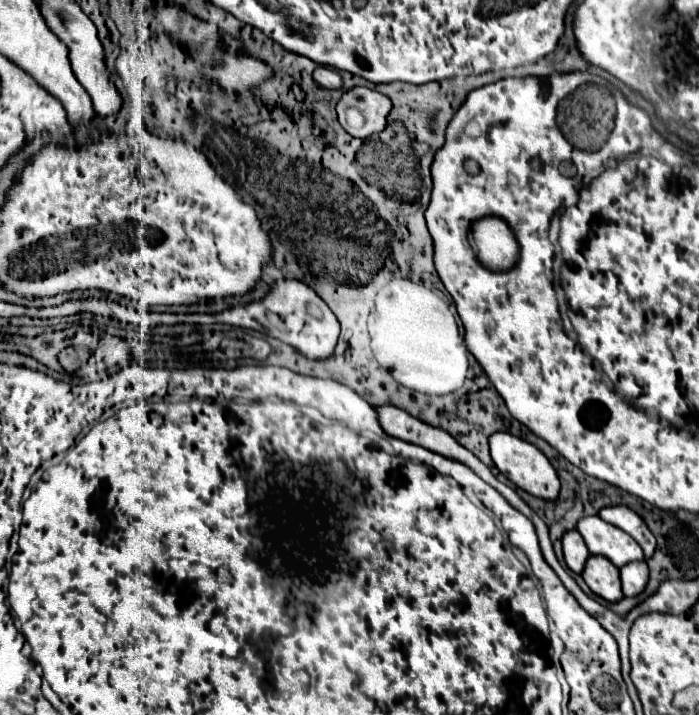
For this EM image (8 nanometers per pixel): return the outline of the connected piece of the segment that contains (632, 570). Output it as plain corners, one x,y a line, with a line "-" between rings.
644,560
630,562
628,566
624,566
624,570
620,570
620,574
624,596
638,596
640,592
644,592
648,584
648,564

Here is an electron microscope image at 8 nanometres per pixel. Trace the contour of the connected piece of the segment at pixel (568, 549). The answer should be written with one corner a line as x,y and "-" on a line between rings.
570,530
564,534
562,538
562,546
564,546
564,560
566,560
566,566
576,572
576,574
582,574
584,570
584,564
588,560
588,548
584,546
584,540
580,538
580,534
576,534
576,530

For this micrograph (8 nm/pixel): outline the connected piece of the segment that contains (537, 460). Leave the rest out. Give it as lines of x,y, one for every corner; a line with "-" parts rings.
496,432
490,436
490,454
492,460
496,464
496,468
510,480
514,482
518,488
522,488
524,492
542,498
542,500
554,500
560,492
560,480
556,470
552,468
552,464
548,462
548,458
532,444
528,444
526,440
520,440
512,434
506,432

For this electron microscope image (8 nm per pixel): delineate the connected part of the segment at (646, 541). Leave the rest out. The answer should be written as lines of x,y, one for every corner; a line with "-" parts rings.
612,506
612,508
600,510
598,516
600,516
602,520
606,520
606,522
618,526
620,530
628,532
628,534
642,546
646,560
654,554
656,538
652,536
652,532
648,530
648,526
644,524
644,520
642,520
636,512
632,512
632,510
626,508
626,506

